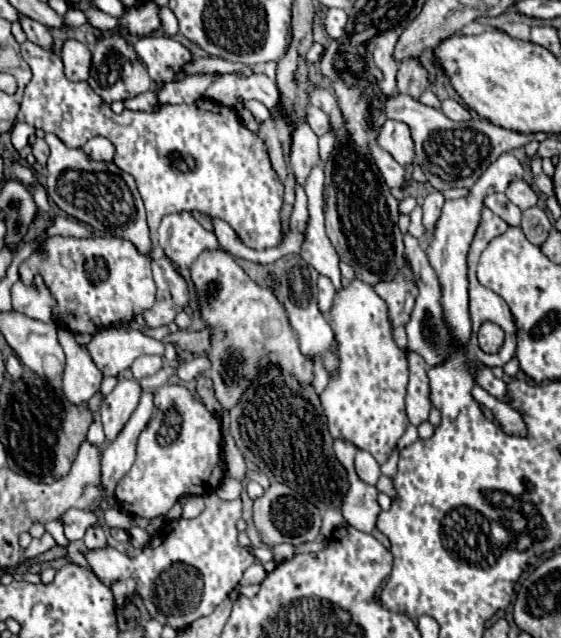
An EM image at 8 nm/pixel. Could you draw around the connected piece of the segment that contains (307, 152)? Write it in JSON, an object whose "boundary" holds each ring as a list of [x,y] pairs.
{"boundary":[[[306,121],[298,123],[294,135],[292,135],[292,153],[290,153],[290,163],[296,175],[296,183],[304,187],[304,177],[312,171],[312,165],[320,165],[320,155],[318,155],[318,137],[310,129]]]}

